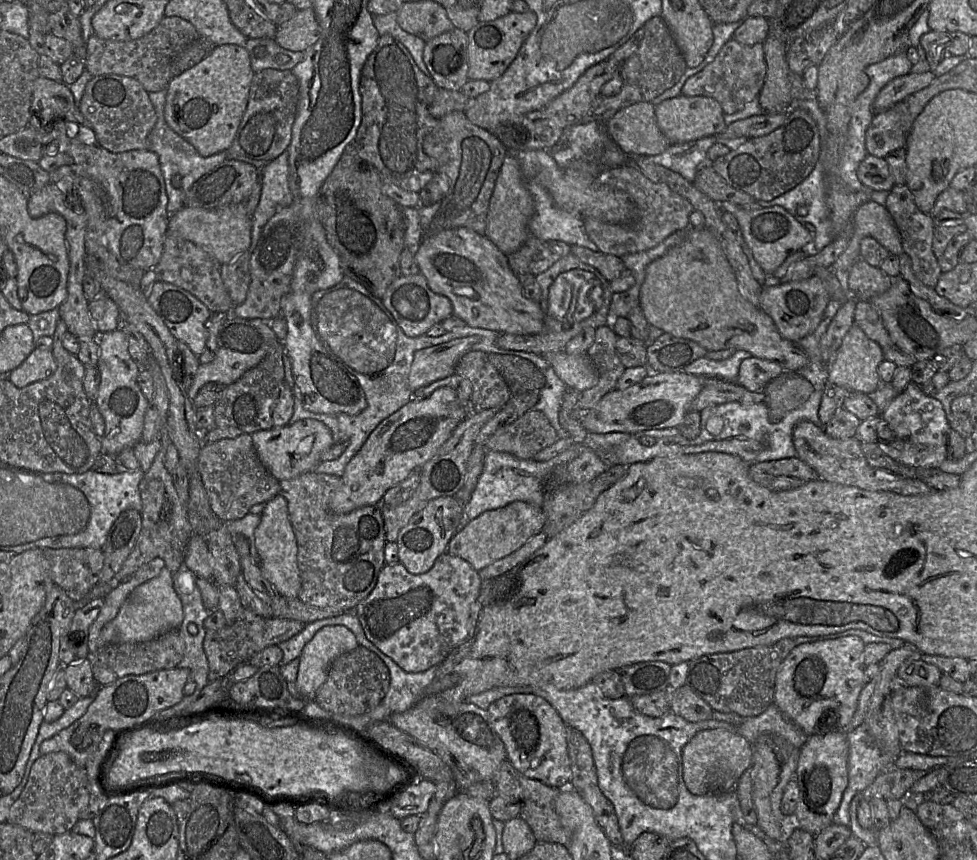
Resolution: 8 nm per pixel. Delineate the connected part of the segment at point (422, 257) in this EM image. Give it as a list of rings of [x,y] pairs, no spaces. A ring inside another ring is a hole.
[[[465,227],[425,235],[414,253],[414,258],[429,288],[447,297],[451,301],[454,315],[463,319],[468,326],[488,329],[500,334],[531,335],[542,332],[544,314],[540,303],[524,296],[521,278],[510,268],[508,256],[499,250],[486,235],[478,234]]]

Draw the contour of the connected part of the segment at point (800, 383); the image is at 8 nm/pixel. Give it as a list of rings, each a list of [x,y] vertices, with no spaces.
[[[784,371],[762,390],[770,422],[779,422],[790,411],[804,404],[814,391],[806,378],[795,372]]]

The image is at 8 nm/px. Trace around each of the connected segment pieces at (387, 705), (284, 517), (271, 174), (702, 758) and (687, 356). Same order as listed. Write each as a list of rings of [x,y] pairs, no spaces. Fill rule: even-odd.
[[[378,651],[378,656],[386,664],[390,671],[391,680],[390,687],[386,696],[382,701],[370,712],[363,715],[348,717],[341,716],[337,714],[331,714],[324,709],[322,709],[315,700],[306,700],[306,704],[303,709],[301,709],[306,715],[315,717],[330,717],[336,719],[342,723],[349,724],[357,729],[367,729],[371,724],[389,720],[390,716],[394,713],[402,713],[411,709],[414,705],[420,702],[423,698],[427,696],[427,688],[431,684],[433,678],[436,674],[436,669],[438,666],[432,667],[424,672],[419,673],[408,673],[405,672],[401,667],[399,667],[393,659],[389,656],[385,656],[382,652]]]
[[[277,495],[269,500],[261,513],[261,520],[254,532],[254,542],[260,558],[263,576],[284,597],[298,598],[301,590],[301,577],[297,562],[297,542],[289,520],[287,500]]]
[[[288,148],[276,159],[270,161],[259,171],[261,195],[259,203],[252,214],[251,245],[252,252],[261,236],[267,221],[282,207],[292,205],[293,195],[289,186]]]
[[[722,728],[698,732],[682,750],[682,774],[687,789],[695,795],[735,789],[741,775],[750,768],[753,749],[749,741]]]
[[[663,333],[646,347],[647,367],[651,372],[674,373],[692,362],[706,357],[708,350],[700,344],[669,333]]]

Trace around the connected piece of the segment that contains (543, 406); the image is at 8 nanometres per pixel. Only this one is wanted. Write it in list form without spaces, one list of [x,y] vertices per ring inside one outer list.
[[[551,365],[546,369],[545,377],[545,385],[539,390],[539,400],[534,409],[542,411],[547,416],[560,438],[570,437],[559,420],[563,395],[568,388]]]

